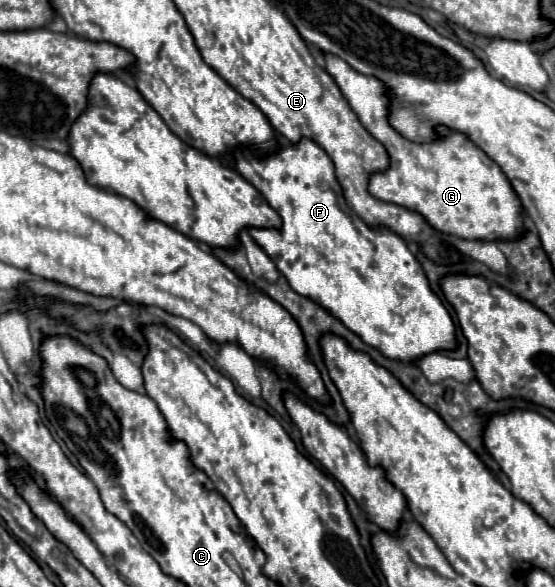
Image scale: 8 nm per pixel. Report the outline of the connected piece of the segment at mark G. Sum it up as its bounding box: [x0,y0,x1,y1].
[323,53,525,241]

